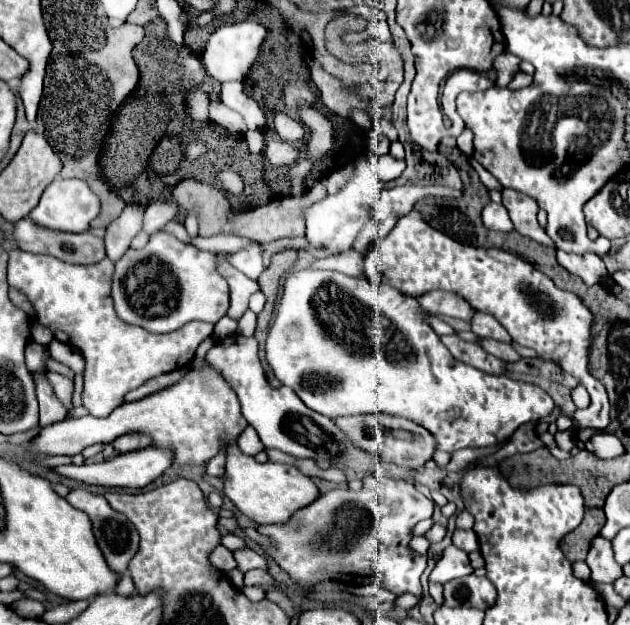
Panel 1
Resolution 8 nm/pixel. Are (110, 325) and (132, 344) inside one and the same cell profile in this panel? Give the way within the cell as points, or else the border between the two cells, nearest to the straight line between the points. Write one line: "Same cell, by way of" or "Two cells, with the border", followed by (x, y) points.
Same cell, by way of (119, 338)

